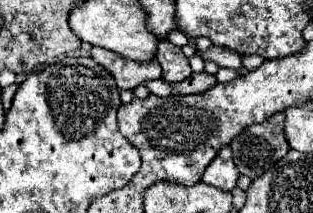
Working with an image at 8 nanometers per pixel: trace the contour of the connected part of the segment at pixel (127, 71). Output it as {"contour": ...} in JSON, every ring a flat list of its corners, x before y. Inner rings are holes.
{"contour":[[91,47,89,55,91,55,91,59,95,59,99,65,103,65,113,75,119,89,135,89,137,85,159,79,159,75,161,75,157,59,153,59,149,63,131,61,131,59,121,57,103,47]]}

